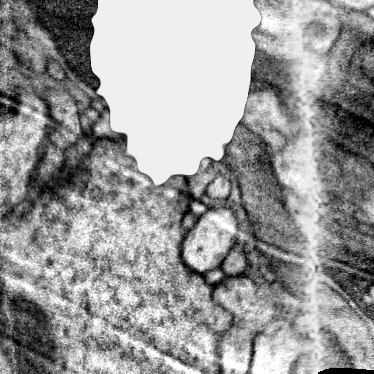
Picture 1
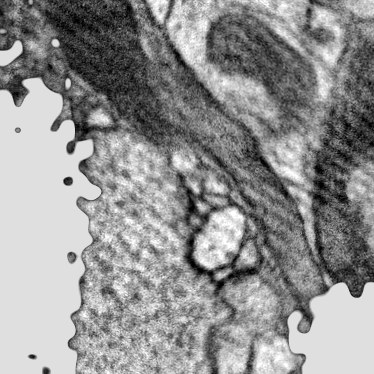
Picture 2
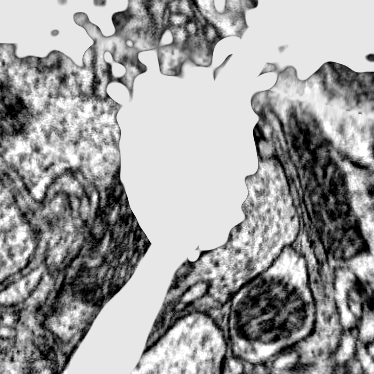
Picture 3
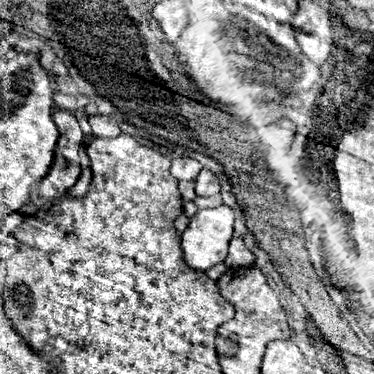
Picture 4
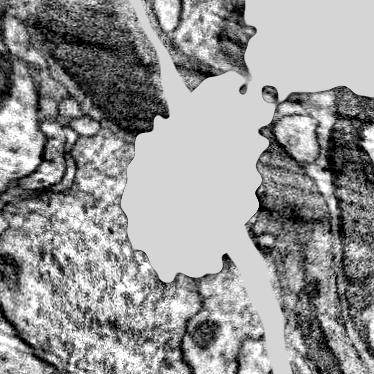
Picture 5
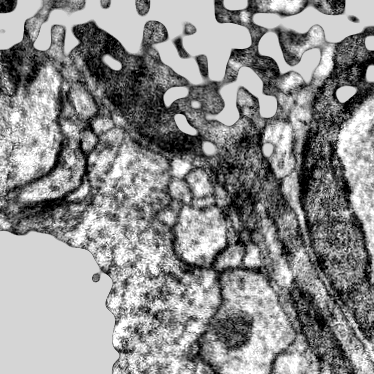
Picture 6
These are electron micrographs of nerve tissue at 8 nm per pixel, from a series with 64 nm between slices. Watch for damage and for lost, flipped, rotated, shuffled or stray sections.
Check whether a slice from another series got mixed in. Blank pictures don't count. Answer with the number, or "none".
3

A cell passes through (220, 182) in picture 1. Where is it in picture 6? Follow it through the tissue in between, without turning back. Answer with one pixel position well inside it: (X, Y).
(200, 183)

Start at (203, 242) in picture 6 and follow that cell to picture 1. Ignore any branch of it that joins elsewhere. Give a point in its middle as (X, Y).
(206, 246)

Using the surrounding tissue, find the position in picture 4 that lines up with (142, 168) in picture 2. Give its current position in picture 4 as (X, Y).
(142, 171)

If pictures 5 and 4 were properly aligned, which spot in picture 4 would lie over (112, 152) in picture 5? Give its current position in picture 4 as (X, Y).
(135, 160)

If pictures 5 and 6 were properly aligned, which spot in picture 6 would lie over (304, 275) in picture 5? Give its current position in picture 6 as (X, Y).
(295, 286)

